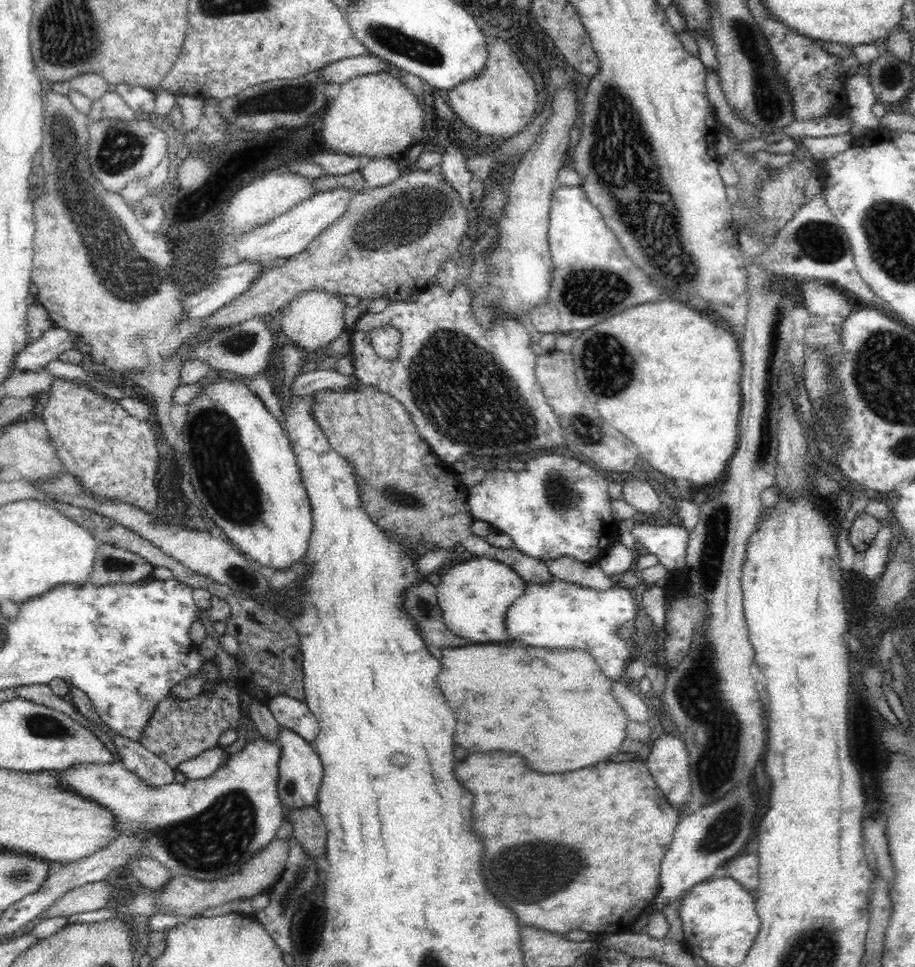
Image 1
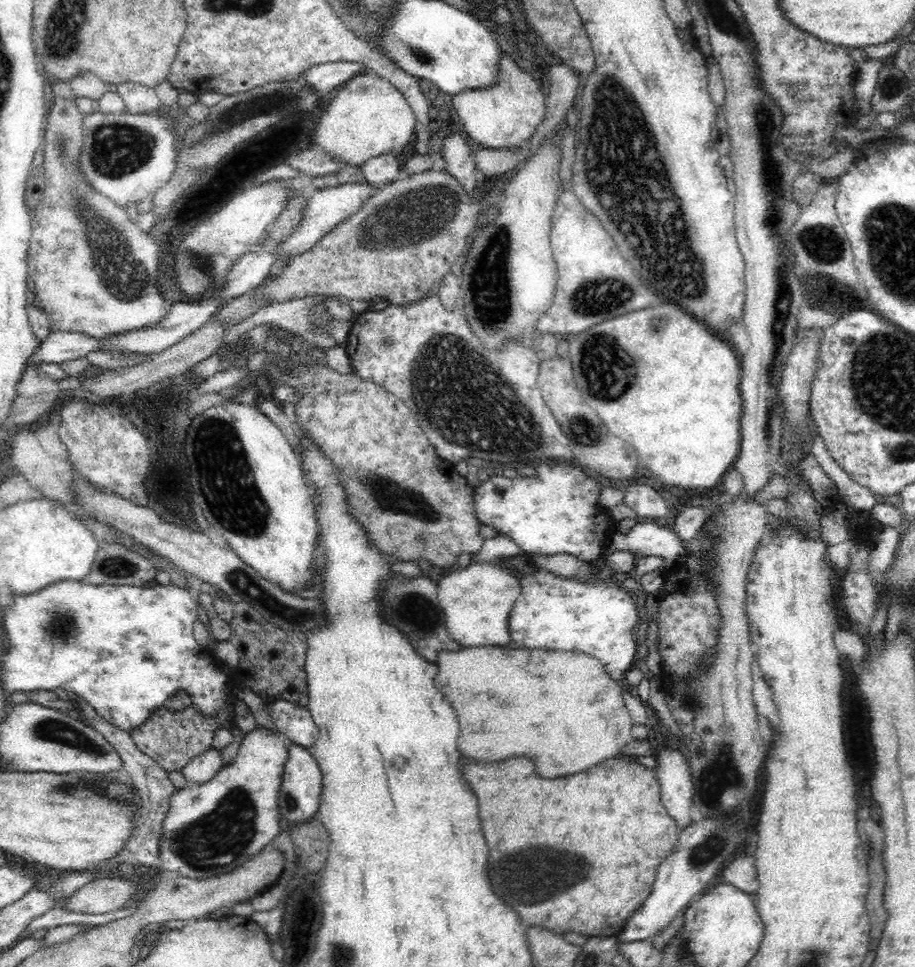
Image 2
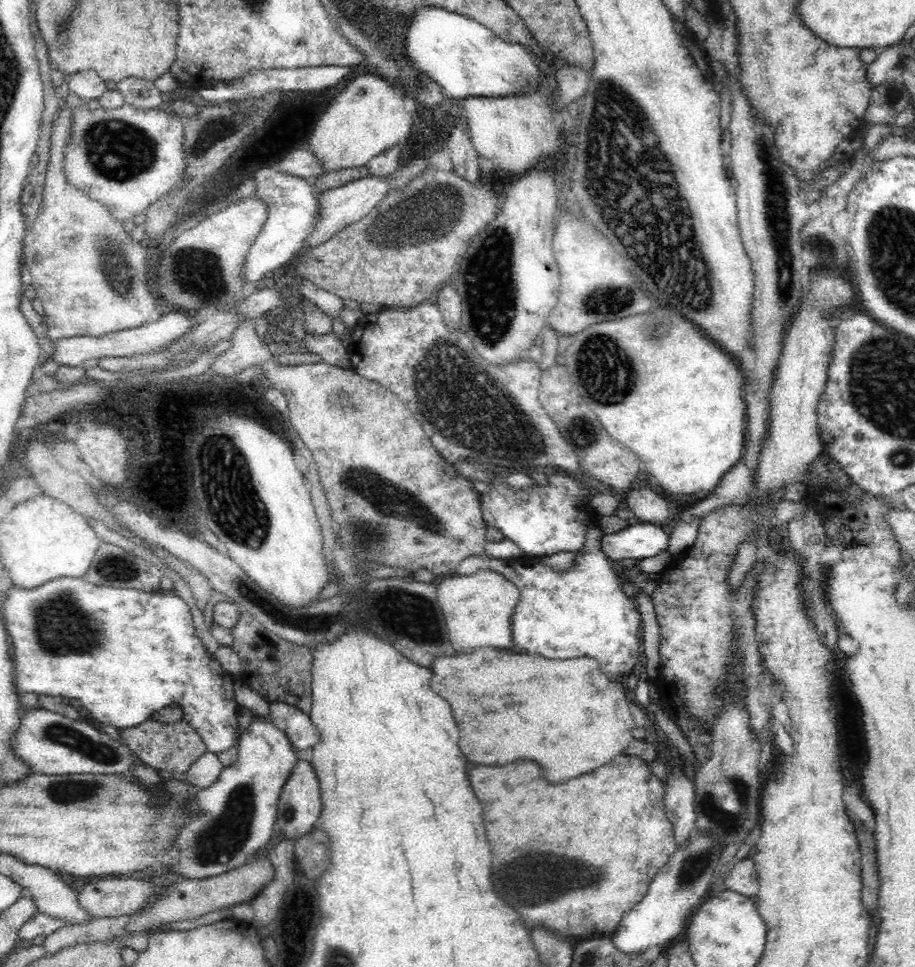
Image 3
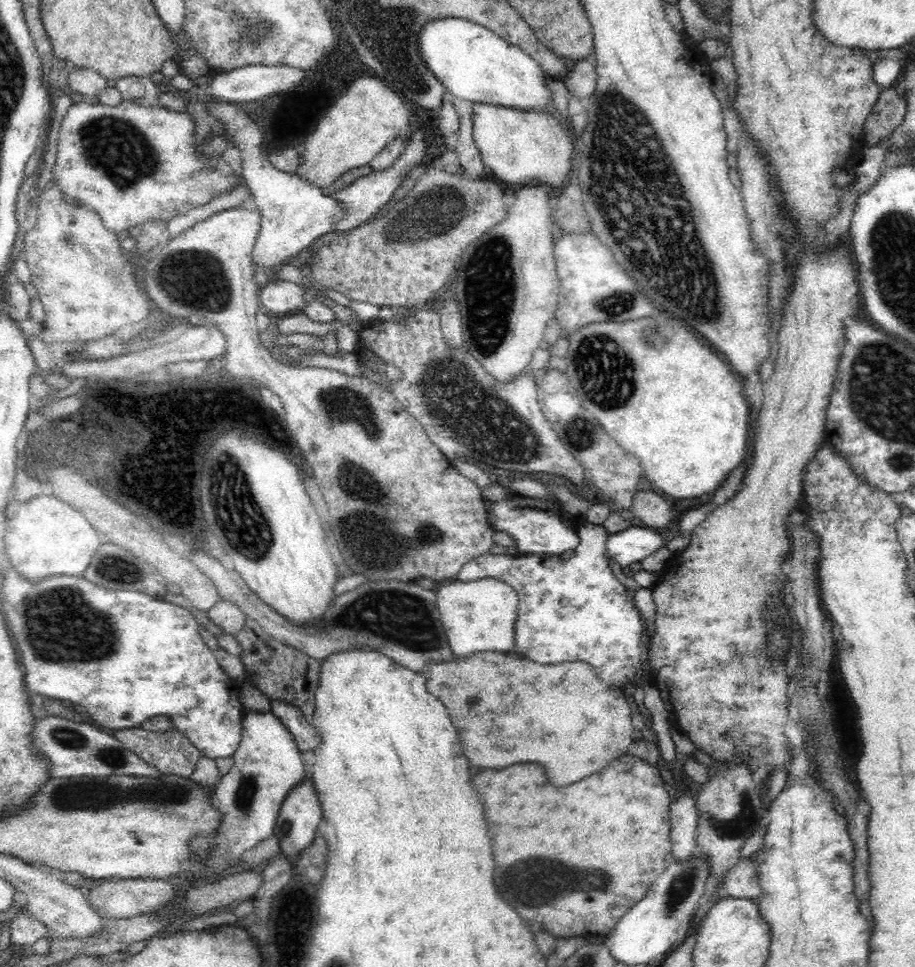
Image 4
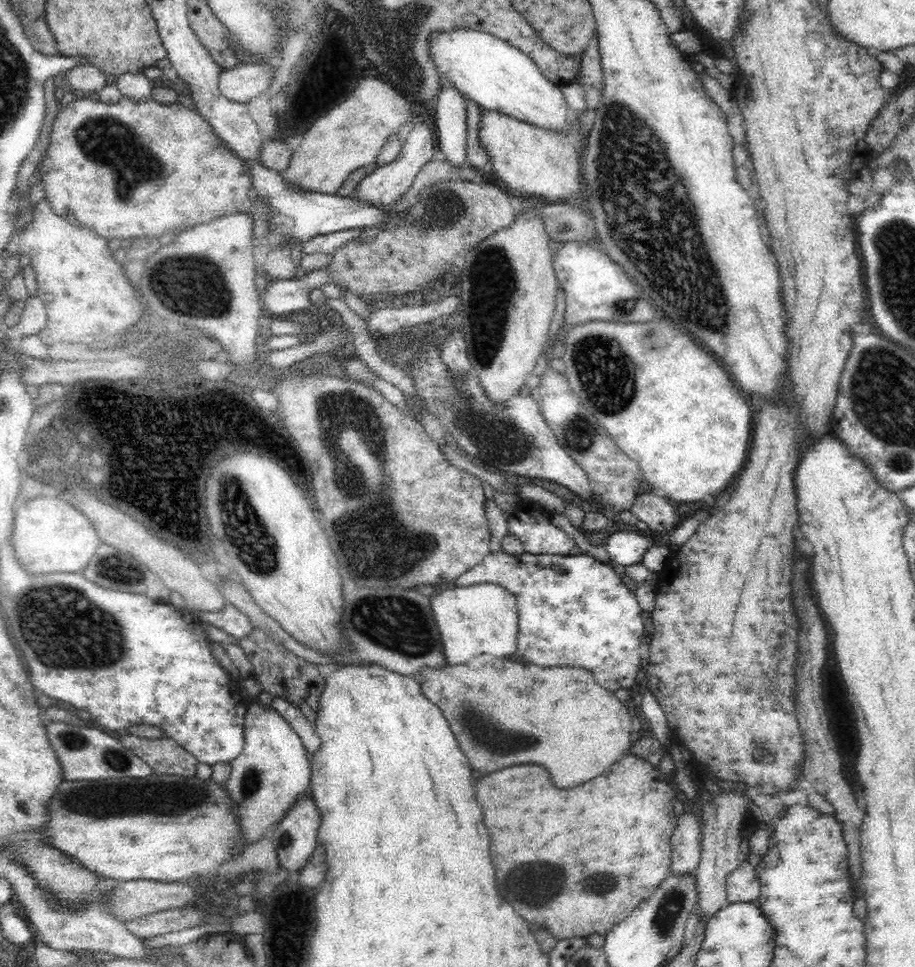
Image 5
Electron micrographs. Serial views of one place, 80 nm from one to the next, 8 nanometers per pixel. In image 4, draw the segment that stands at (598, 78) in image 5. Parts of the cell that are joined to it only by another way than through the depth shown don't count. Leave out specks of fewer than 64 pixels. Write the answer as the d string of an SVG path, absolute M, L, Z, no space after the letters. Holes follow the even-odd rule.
M592 48L590 51L591 54L586 59L580 60L578 64L571 68L571 71L562 78L562 82L567 87L567 90L583 101L586 101L587 98L595 94L597 85L595 49Z

